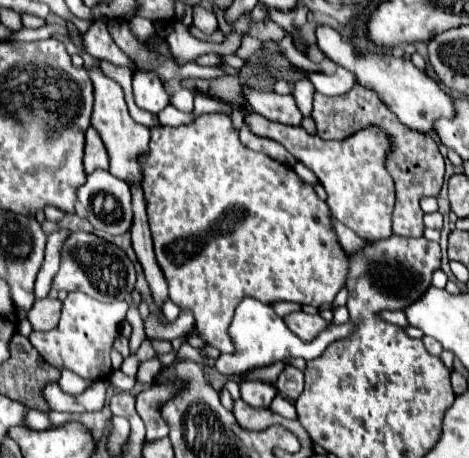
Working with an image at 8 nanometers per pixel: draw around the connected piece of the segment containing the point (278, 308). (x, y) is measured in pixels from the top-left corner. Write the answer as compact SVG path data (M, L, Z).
M274 302L272 308L274 308L274 312L276 312L278 316L284 318L284 316L290 314L290 312L298 312L298 310L300 310L300 304L294 304L294 302Z

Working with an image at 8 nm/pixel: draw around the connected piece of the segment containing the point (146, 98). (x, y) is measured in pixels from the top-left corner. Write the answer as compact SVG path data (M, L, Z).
M136 70L132 76L134 100L142 110L158 114L168 106L168 92L164 88L164 80L150 70Z

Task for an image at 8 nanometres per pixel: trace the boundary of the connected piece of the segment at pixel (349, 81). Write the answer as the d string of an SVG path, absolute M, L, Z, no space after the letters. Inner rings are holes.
M338 66L338 70L334 74L322 74L322 72L310 72L309 74L307 71L307 78L314 84L314 88L318 92L328 94L328 96L344 94L356 84L356 76L342 66Z

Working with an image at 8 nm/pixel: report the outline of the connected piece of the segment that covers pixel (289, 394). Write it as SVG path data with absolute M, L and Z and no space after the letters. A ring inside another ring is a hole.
M286 366L278 376L276 388L284 398L296 400L304 389L304 373L294 366Z

